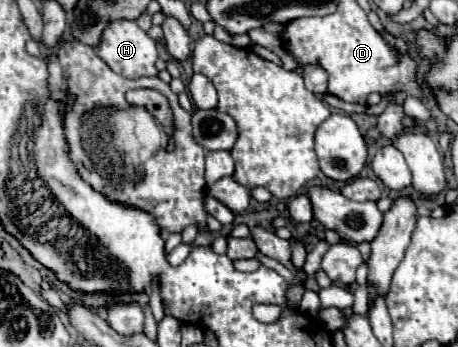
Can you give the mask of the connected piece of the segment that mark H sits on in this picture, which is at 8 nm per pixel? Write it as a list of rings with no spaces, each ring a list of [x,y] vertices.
[[[115,21],[105,29],[97,55],[123,77],[157,75],[157,43],[135,21]]]

